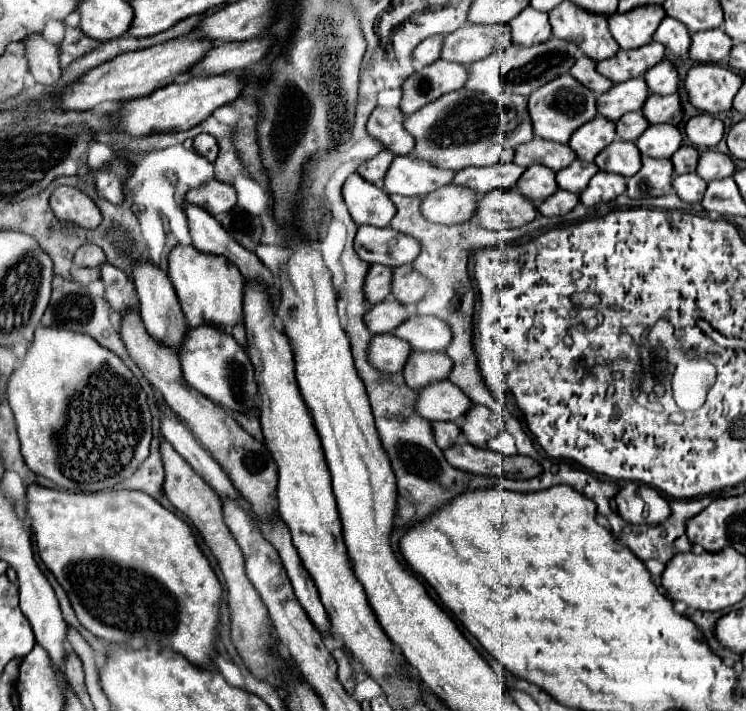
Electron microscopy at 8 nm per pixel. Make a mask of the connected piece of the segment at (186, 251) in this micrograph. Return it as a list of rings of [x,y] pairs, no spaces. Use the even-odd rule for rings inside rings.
[[[175,246],[169,254],[169,278],[175,292],[179,292],[179,304],[189,328],[199,328],[207,322],[209,326],[231,332],[233,326],[243,324],[243,276],[225,258],[197,252],[193,246]]]

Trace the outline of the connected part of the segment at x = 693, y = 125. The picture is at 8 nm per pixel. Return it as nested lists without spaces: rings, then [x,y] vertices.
[[[699,114],[687,122],[685,134],[697,148],[715,148],[725,136],[725,124],[719,118]]]

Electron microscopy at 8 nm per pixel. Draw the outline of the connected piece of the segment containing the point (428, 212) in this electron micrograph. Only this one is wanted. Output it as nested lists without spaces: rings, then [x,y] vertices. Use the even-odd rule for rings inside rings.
[[[457,184],[441,186],[429,192],[421,202],[421,214],[437,224],[459,224],[475,216],[481,194]]]

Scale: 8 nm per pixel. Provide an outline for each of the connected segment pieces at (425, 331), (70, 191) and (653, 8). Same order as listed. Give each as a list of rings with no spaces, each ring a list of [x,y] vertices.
[[[411,316],[395,330],[395,336],[407,340],[417,352],[443,352],[453,340],[451,328],[435,316]]]
[[[57,186],[49,198],[49,206],[59,220],[73,220],[85,229],[95,229],[102,220],[94,201],[73,186]]]
[[[647,4],[647,6],[633,8],[631,12],[625,12],[625,14],[615,12],[609,20],[609,28],[617,44],[623,50],[631,50],[651,42],[663,18],[665,18],[663,6]]]

